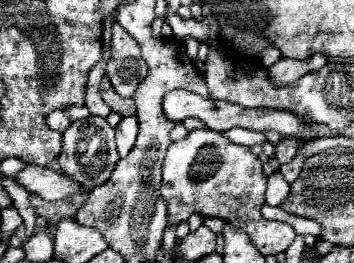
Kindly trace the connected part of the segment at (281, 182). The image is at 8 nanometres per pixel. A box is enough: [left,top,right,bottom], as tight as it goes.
[265,172,289,206]

